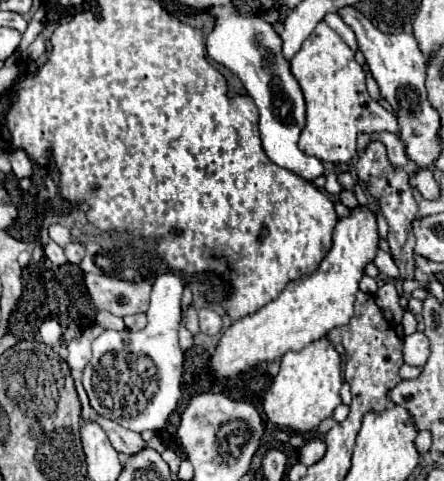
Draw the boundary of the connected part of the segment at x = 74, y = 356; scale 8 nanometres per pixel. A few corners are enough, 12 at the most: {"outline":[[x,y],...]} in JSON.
{"outline":[[94,324],[68,343],[70,369],[82,371],[90,345],[104,329]]}

